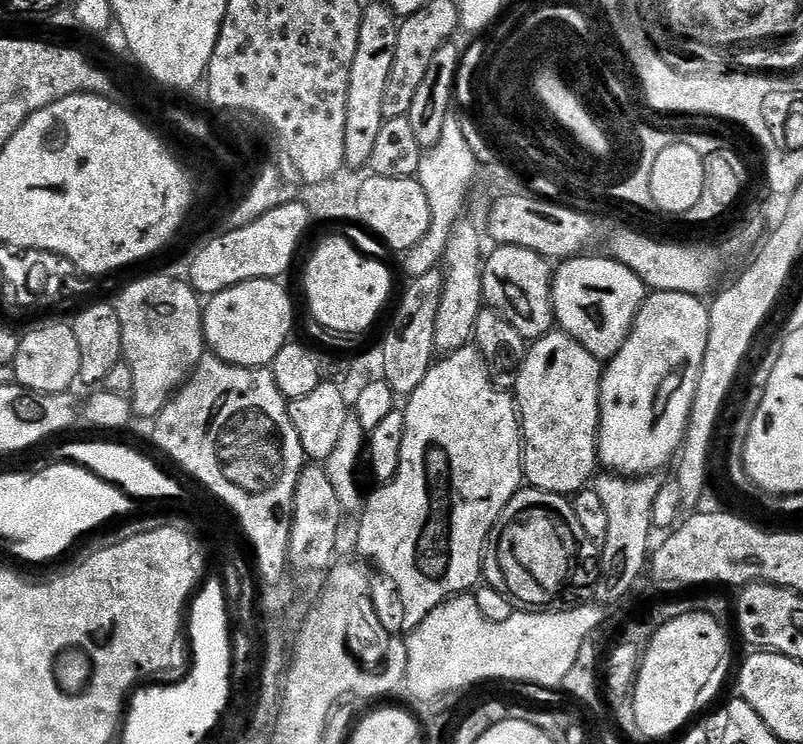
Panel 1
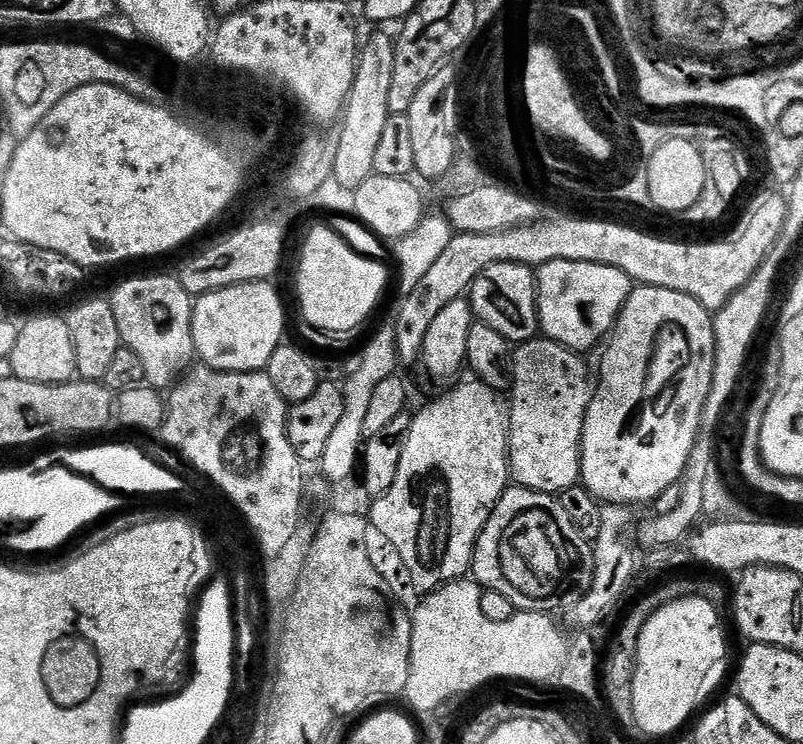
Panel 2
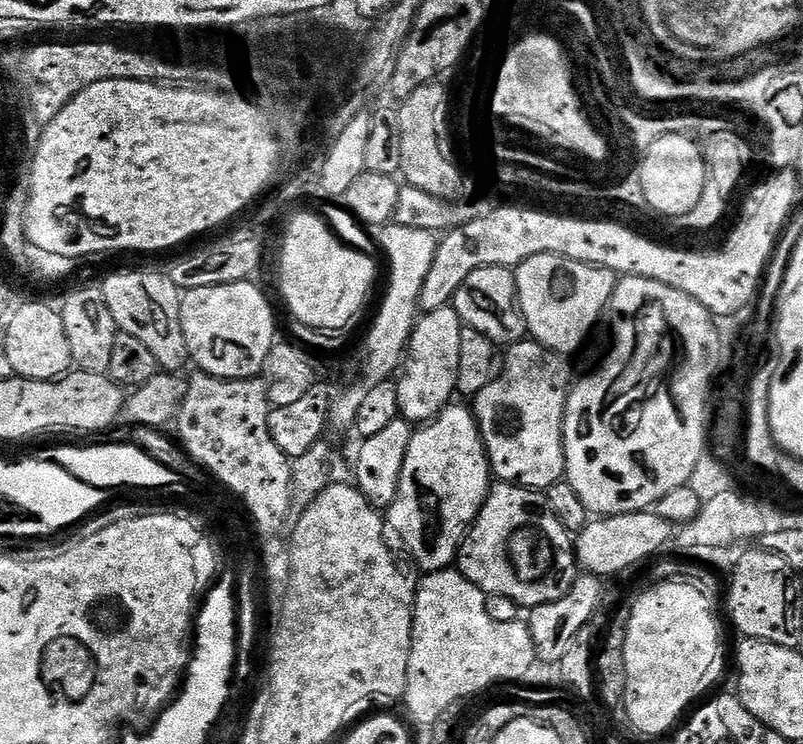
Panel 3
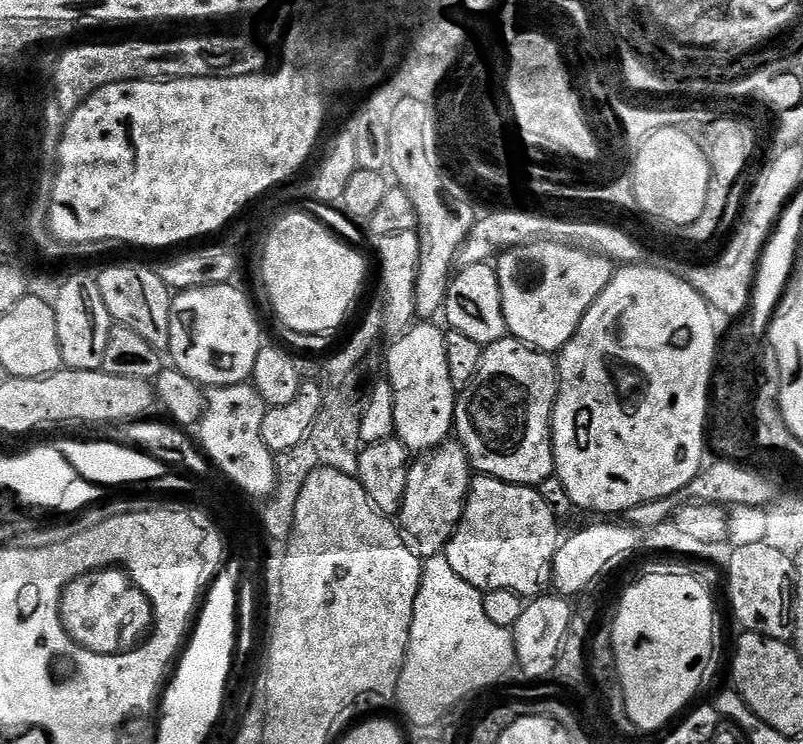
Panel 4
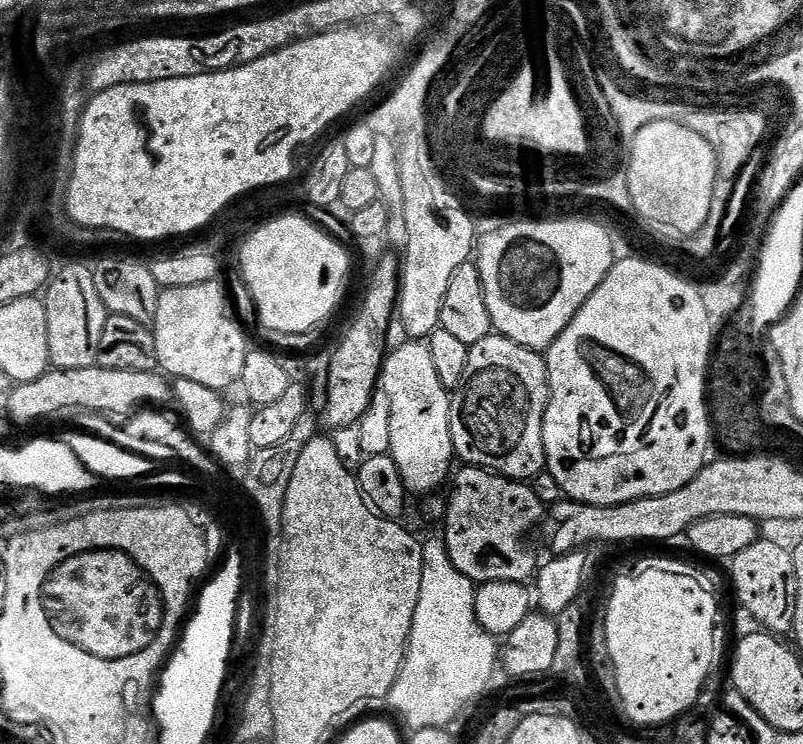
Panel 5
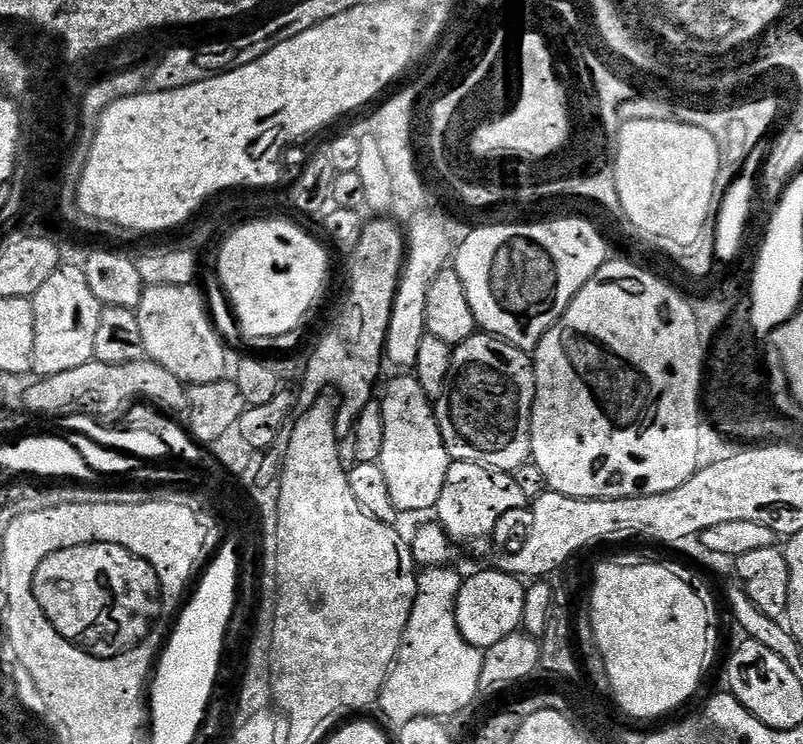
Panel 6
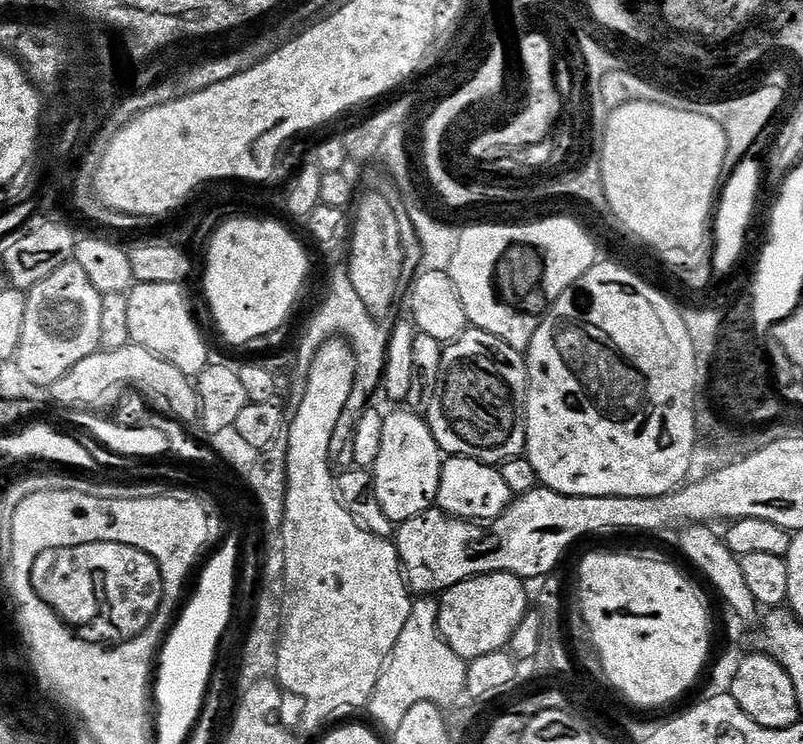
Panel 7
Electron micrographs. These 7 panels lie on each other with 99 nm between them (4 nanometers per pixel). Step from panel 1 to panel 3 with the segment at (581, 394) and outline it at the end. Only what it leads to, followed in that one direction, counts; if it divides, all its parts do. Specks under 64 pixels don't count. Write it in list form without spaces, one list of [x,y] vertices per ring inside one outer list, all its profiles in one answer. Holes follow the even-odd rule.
[[[531,338],[519,340],[503,353],[504,369],[486,390],[474,398],[474,411],[480,421],[480,433],[484,449],[492,463],[492,474],[497,481],[516,484],[519,488],[547,490],[564,475],[564,415],[568,405],[568,393],[574,383],[572,368],[559,352],[551,352]]]

